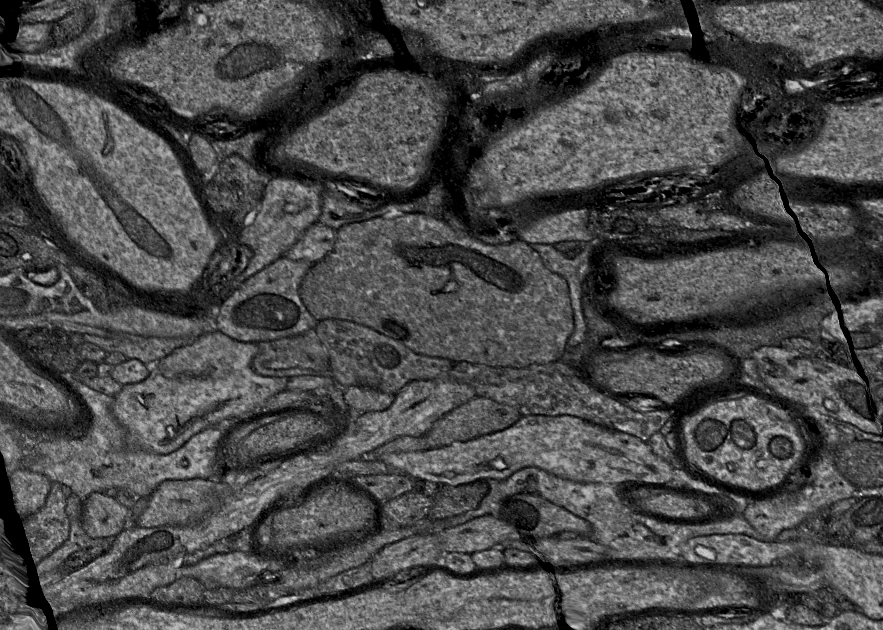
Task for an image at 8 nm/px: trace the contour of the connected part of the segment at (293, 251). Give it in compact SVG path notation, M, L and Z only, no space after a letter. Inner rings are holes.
M317 222L304 232L284 256L292 261L317 263L333 249L336 231Z

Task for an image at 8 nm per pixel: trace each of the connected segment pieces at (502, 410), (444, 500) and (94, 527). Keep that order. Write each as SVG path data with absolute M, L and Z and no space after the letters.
M476 396L438 419L425 434L429 449L440 448L452 442L468 441L482 435L504 430L521 418L520 412L492 399Z
M414 479L413 491L433 497L433 506L427 518L440 520L476 509L487 495L489 486L486 480L476 480L460 485L445 485Z
M102 491L83 500L82 527L93 538L116 537L124 528L134 527L132 510Z

